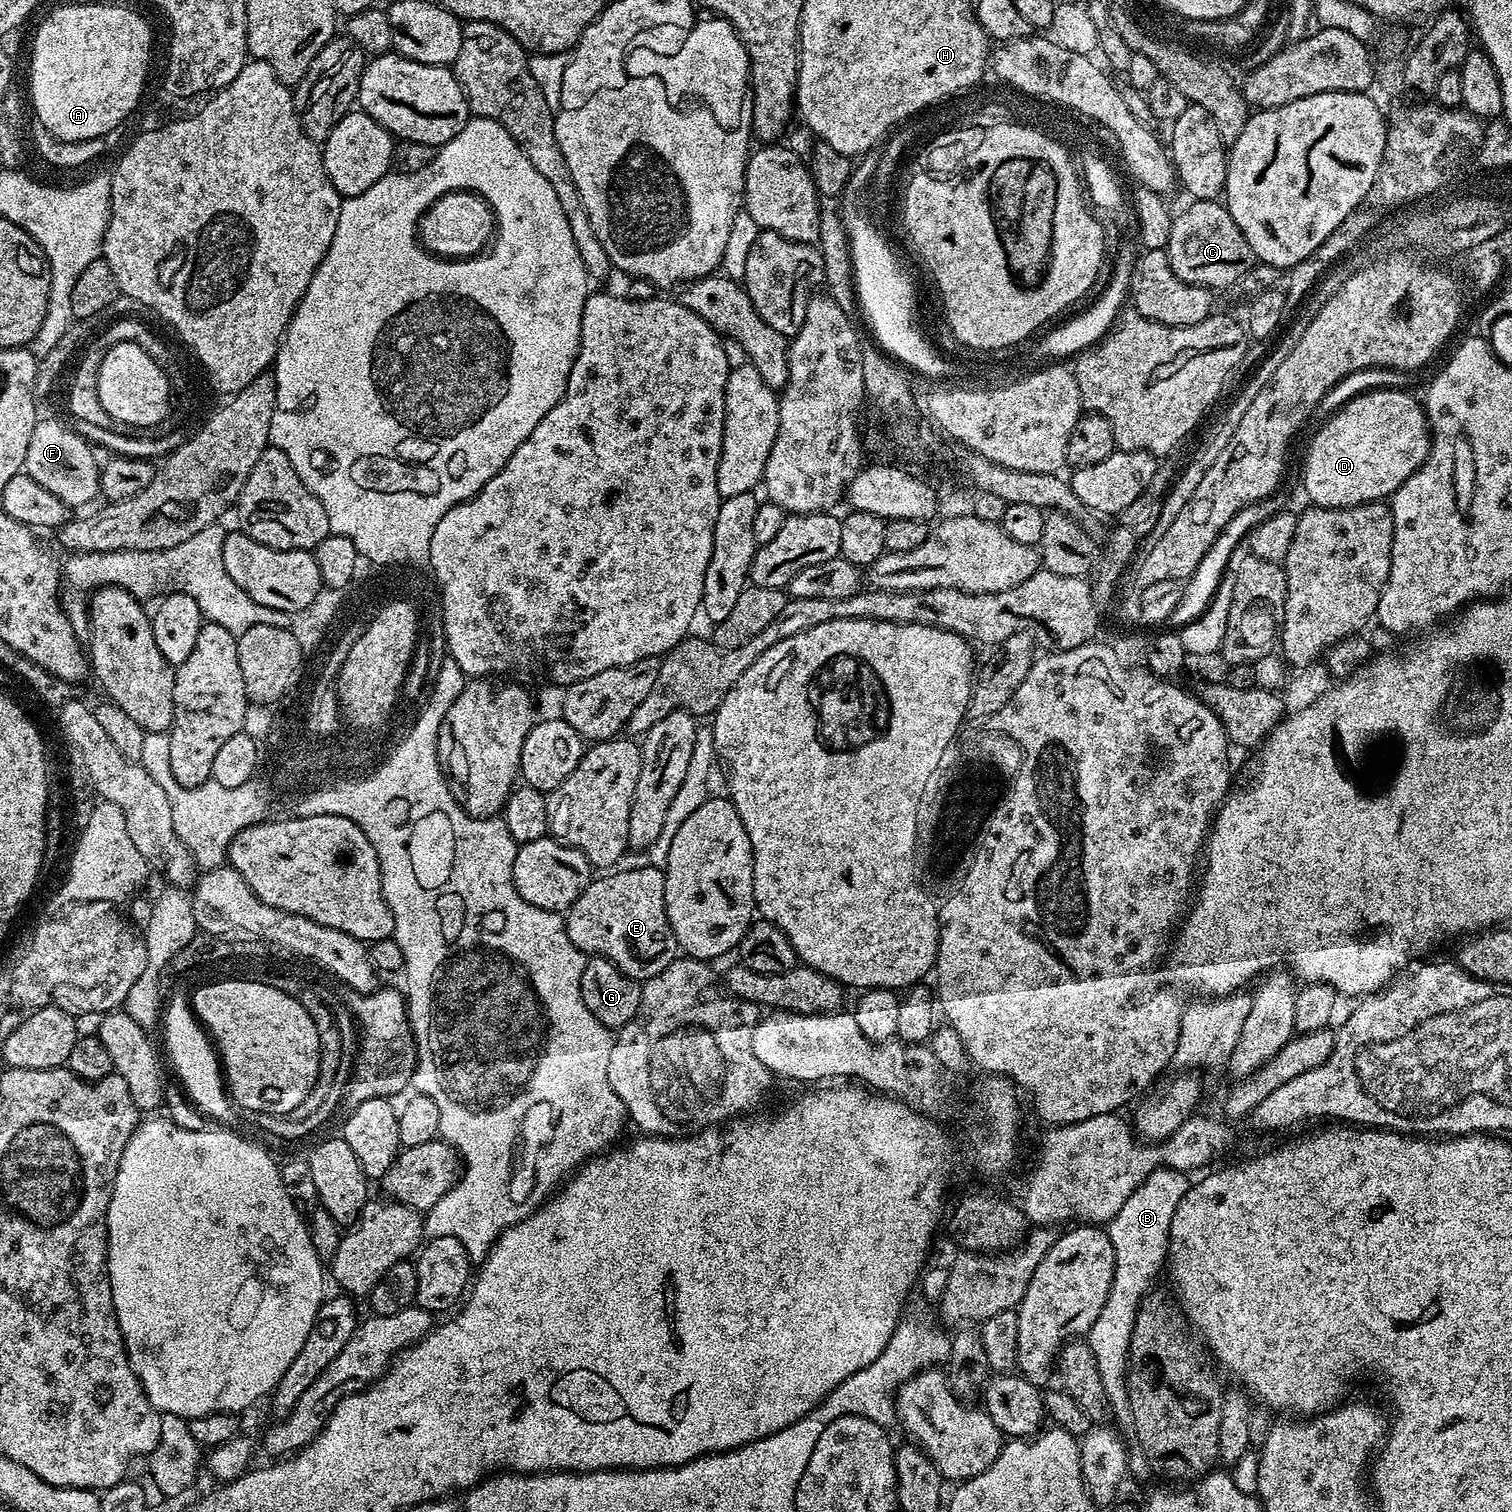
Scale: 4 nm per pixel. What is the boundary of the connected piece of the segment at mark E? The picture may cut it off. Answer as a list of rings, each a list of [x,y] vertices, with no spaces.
[[[645,866],[620,871],[597,875],[586,890],[582,890],[566,913],[568,937],[581,952],[604,956],[614,962],[622,974],[643,982],[654,978],[654,974],[662,974],[662,970],[678,958],[674,930],[666,914],[664,870]]]

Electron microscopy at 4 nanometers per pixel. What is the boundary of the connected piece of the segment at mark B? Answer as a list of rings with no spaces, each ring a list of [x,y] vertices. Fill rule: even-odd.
[[[1167,1166],[1155,1168],[1148,1177],[1122,1202],[1122,1210],[1110,1221],[1106,1231],[1114,1250],[1114,1282],[1108,1291],[1102,1314],[1090,1326],[1086,1342],[1094,1354],[1102,1386],[1106,1389],[1106,1402],[1111,1419],[1121,1433],[1132,1432],[1134,1414],[1130,1410],[1128,1393],[1128,1347],[1134,1330],[1134,1322],[1141,1311],[1140,1299],[1148,1292],[1152,1279],[1165,1267],[1168,1259],[1168,1235],[1174,1210],[1188,1192],[1190,1180],[1187,1175]]]

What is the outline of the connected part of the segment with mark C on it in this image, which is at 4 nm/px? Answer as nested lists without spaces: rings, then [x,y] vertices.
[[[1198,200],[1191,201],[1189,205],[1188,208],[1173,217],[1170,242],[1166,249],[1171,269],[1174,270],[1174,274],[1177,274],[1178,278],[1182,278],[1187,284],[1202,285],[1213,290],[1237,285],[1256,264],[1250,244],[1241,234],[1241,228],[1234,222],[1227,205],[1221,201]]]

